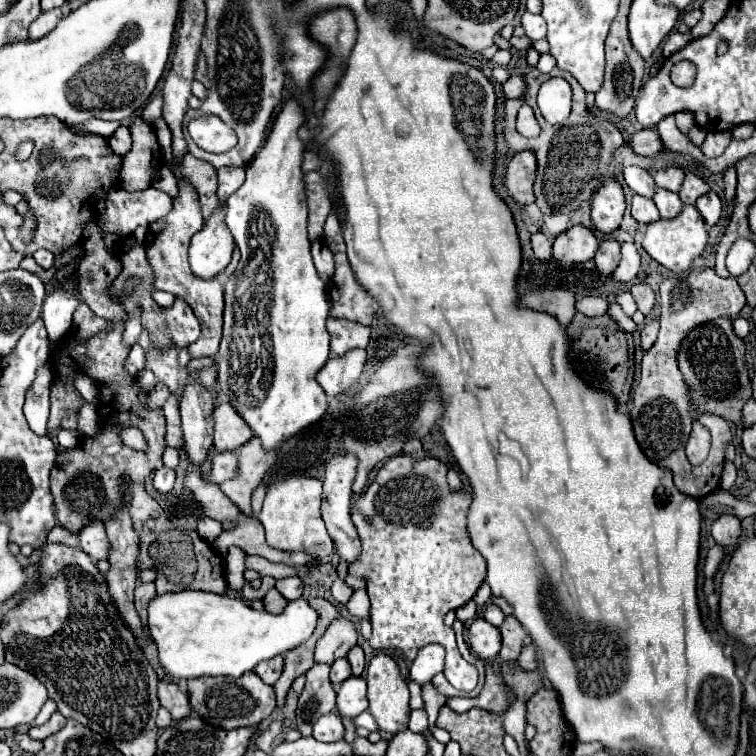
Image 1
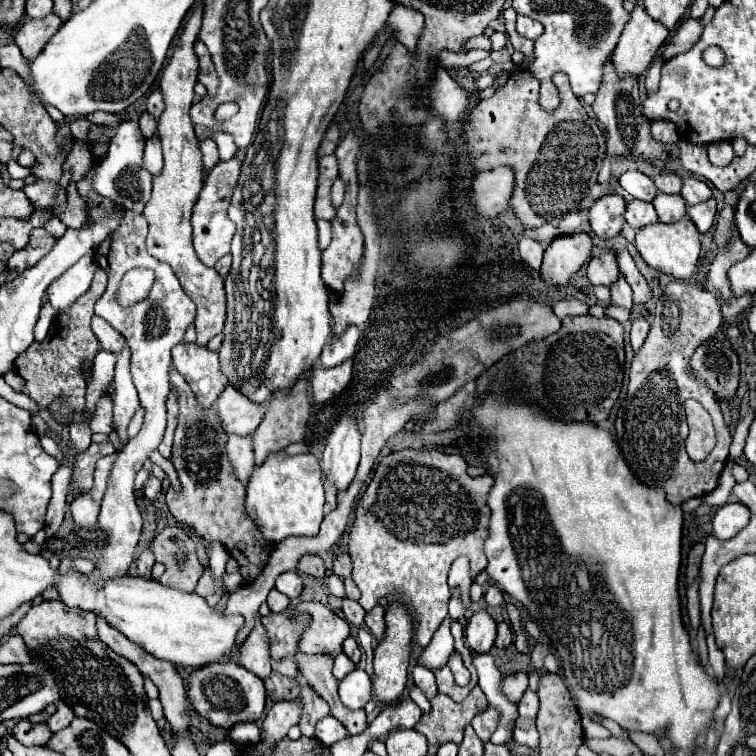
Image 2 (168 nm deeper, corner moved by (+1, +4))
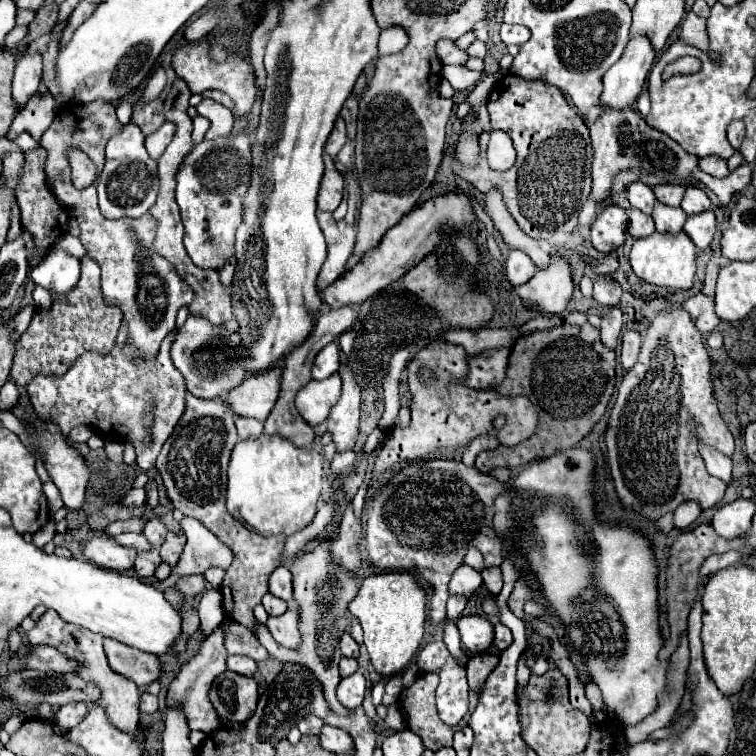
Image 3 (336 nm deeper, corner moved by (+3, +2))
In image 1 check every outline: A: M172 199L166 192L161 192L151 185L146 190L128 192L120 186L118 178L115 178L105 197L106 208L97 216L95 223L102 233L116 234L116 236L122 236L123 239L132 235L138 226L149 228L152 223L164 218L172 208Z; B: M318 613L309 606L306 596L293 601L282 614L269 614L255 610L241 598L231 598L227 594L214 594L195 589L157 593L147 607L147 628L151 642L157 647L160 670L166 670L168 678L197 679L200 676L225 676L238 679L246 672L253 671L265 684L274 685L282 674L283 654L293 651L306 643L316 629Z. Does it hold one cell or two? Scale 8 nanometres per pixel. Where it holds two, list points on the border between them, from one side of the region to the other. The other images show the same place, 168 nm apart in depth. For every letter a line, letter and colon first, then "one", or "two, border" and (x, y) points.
A: one
B: two, border (282, 655), (276, 654), (263, 659), (253, 670)

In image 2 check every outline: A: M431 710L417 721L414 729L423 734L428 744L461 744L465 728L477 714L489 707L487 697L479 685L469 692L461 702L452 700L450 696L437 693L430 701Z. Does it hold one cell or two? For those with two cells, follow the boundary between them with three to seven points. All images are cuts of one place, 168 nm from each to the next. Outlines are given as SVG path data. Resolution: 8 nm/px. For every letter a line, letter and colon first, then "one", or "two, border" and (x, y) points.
A: one

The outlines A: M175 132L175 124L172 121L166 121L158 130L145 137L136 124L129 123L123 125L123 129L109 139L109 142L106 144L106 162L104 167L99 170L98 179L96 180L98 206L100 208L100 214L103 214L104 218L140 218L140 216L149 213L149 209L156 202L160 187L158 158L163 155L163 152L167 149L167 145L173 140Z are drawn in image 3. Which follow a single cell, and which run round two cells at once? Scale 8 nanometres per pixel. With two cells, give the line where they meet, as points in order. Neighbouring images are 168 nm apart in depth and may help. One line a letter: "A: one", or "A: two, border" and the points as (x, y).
A: two, border (146, 137), (143, 141), (144, 148), (157, 160)

